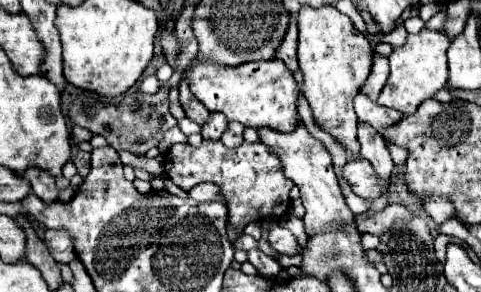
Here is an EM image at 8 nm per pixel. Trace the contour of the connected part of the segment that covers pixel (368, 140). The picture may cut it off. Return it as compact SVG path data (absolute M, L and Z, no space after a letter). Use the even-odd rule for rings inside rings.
M360 123L358 125L358 141L362 145L362 151L360 151L362 157L374 165L378 177L388 179L394 169L394 161L390 157L390 151L386 147L384 137L376 129L372 129L370 125Z

